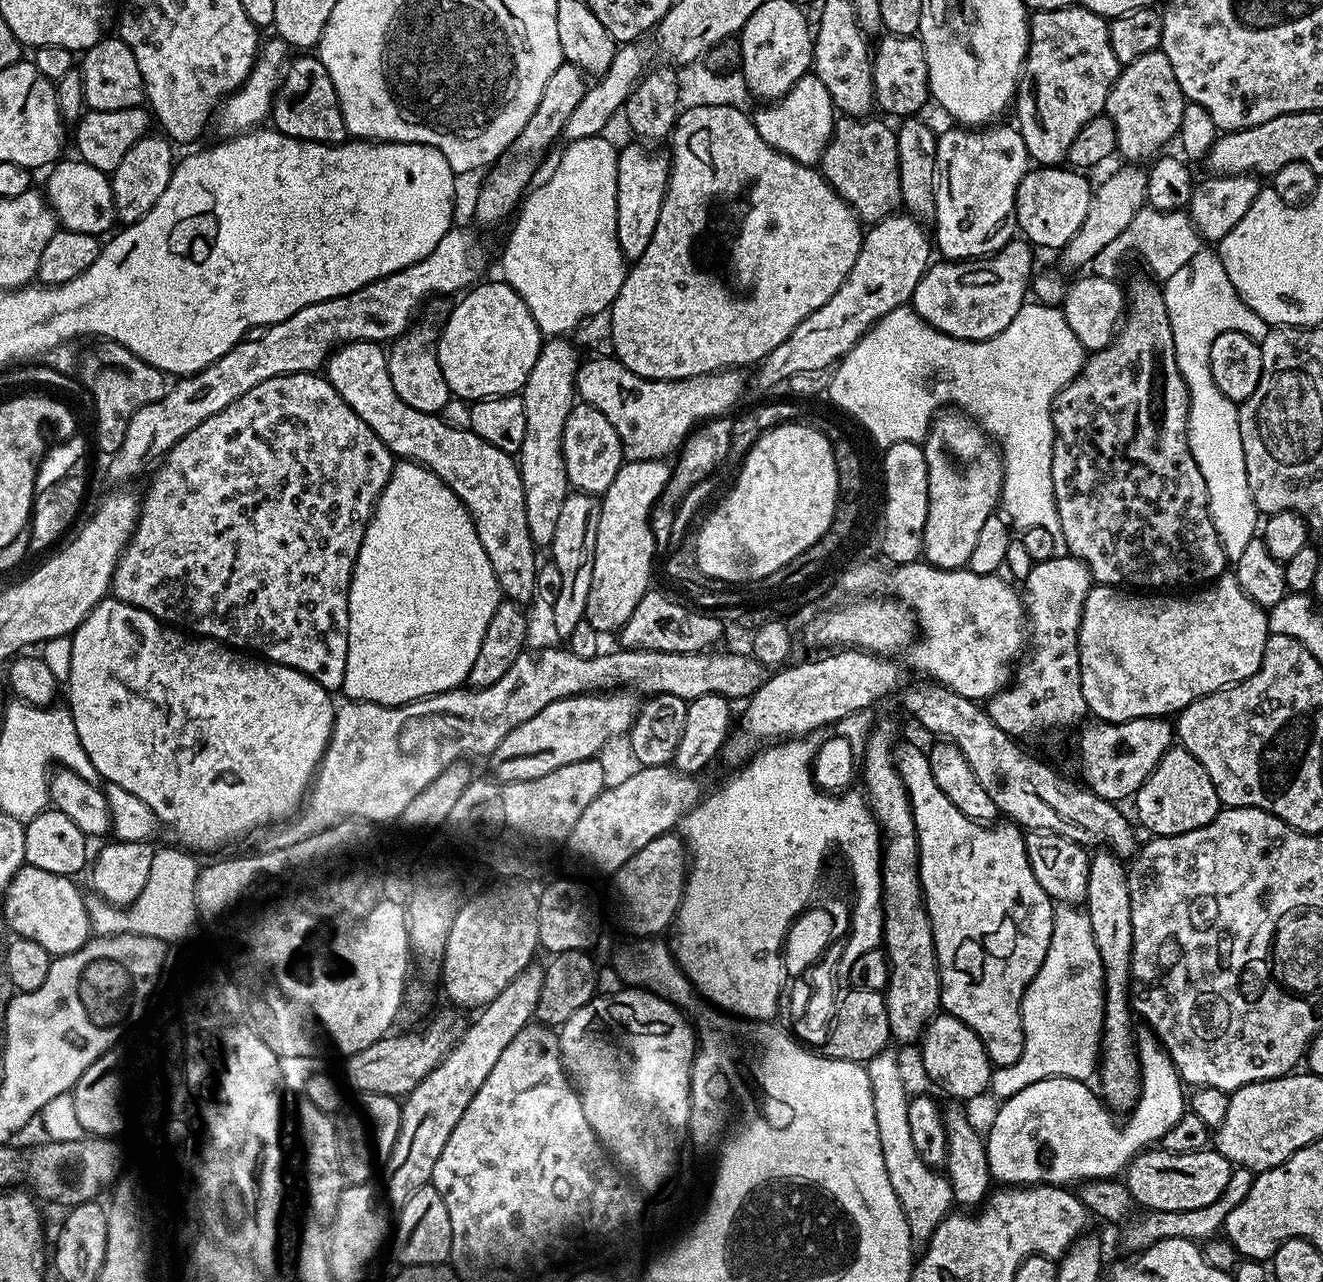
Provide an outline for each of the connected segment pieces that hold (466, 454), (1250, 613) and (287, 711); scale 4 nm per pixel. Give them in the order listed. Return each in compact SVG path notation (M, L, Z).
M353 340L350 344L342 344L329 355L326 361L326 378L338 390L340 397L347 402L354 414L378 434L378 438L391 450L393 457L404 462L415 462L429 468L442 482L454 490L454 494L468 507L474 526L478 530L478 538L486 550L486 558L494 566L494 574L500 583L501 593L507 599L514 600L520 605L527 605L536 594L536 570L538 567L538 549L530 538L530 526L526 526L526 494L522 486L519 463L513 453L498 450L498 446L490 446L478 434L474 434L467 427L455 428L452 424L440 420L439 415L423 412L414 406L406 406L402 398L394 390L394 382L390 382L388 373L389 357L379 343L371 340Z
M1225 574L1203 590L1191 594L1141 594L1136 590L1125 590L1111 584L1096 584L1086 594L1086 602L1082 606L1082 622L1078 634L1078 650L1080 651L1080 677L1082 678L1082 698L1086 698L1089 713L1097 721L1117 724L1134 718L1147 716L1171 717L1178 714L1190 702L1210 695L1217 688L1229 688L1232 684L1242 682L1253 676L1262 666L1262 654L1266 650L1266 642L1270 635L1267 624L1268 613L1257 606L1242 590L1235 574Z
M105 598L90 610L90 614L72 633L74 654L70 654L70 670L66 673L68 680L67 707L74 718L82 750L94 762L97 777L107 783L122 786L134 798L142 798L146 806L156 815L157 821L164 824L177 836L181 845L189 849L216 848L235 836L244 836L255 828L260 828L270 820L276 820L302 804L310 791L316 768L324 757L324 750L332 737L332 727L336 717L337 705L332 704L333 693L323 688L314 678L297 668L285 664L274 664L263 658L243 660L239 651L219 641L201 638L195 634L185 634L172 626L165 626L155 620L146 610L130 606L115 598Z

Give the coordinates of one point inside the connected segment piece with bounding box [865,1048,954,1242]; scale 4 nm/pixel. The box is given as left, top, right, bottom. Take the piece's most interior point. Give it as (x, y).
(925, 1194)

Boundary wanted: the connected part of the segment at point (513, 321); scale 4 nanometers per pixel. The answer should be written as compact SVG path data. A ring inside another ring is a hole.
M480 282L465 291L453 306L440 341L434 345L449 393L467 402L519 393L542 347L538 326L522 298L506 282L499 283Z

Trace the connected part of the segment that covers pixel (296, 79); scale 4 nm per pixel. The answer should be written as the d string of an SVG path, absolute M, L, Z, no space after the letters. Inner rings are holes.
M300 54L285 67L284 79L272 99L271 127L290 138L309 140L319 144L342 144L349 139L348 131L338 106L338 94L334 94L334 82L326 74L319 55Z

